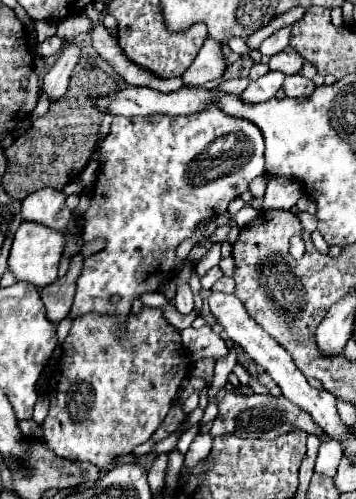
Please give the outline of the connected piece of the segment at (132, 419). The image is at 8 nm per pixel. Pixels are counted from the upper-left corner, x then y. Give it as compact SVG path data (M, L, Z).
M143 307L139 313L129 313L129 323L121 331L115 315L87 313L73 321L73 327L63 343L63 353L57 371L49 385L49 415L43 421L47 447L71 461L89 461L101 471L115 465L117 457L127 457L133 449L151 439L177 397L183 375L187 377L187 353L181 343L181 331L167 323L161 307Z

